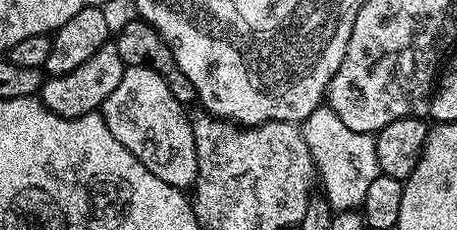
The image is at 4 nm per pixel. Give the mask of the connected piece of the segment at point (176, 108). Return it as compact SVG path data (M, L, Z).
M126 67L123 82L119 82L115 90L111 90L109 97L101 103L99 111L111 134L115 134L115 138L119 138L119 142L123 142L123 146L131 150L131 154L135 154L135 158L139 158L139 162L143 162L143 166L147 166L147 170L155 174L155 178L163 178L163 182L180 190L189 190L196 185L199 179L197 147L191 116L185 113L188 112L186 105L181 104L179 98L175 98L175 94L171 94L171 86L167 86L167 82L159 74L155 74L155 70Z

